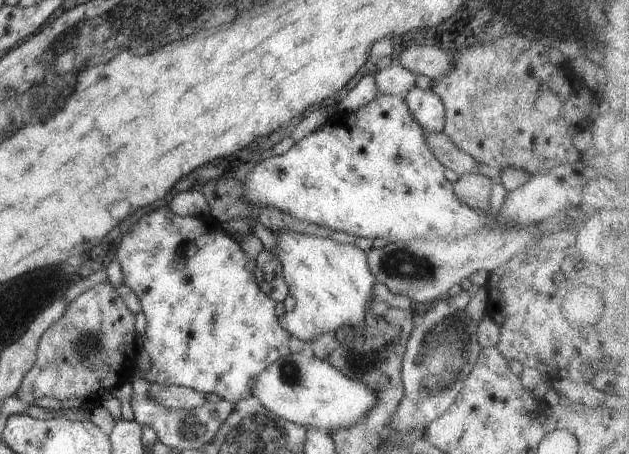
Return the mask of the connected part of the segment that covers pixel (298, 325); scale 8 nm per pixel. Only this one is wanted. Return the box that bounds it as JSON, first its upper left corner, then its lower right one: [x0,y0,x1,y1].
[271,230,378,343]

